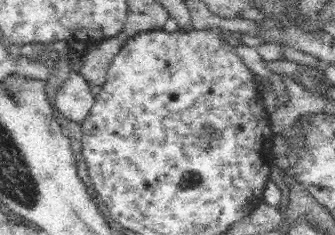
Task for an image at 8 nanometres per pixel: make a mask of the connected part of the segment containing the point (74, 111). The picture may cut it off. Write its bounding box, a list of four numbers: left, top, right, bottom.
[54,72,96,124]

